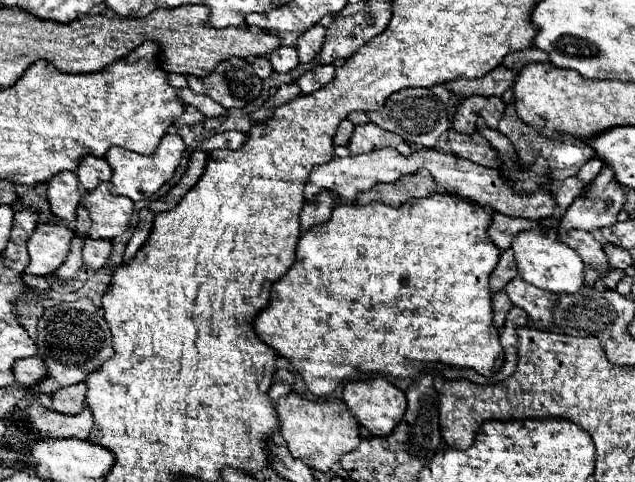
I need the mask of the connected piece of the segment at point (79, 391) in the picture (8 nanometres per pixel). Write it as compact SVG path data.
M77 383L73 387L63 387L61 391L53 393L53 411L63 415L75 415L81 413L85 405L85 383Z

